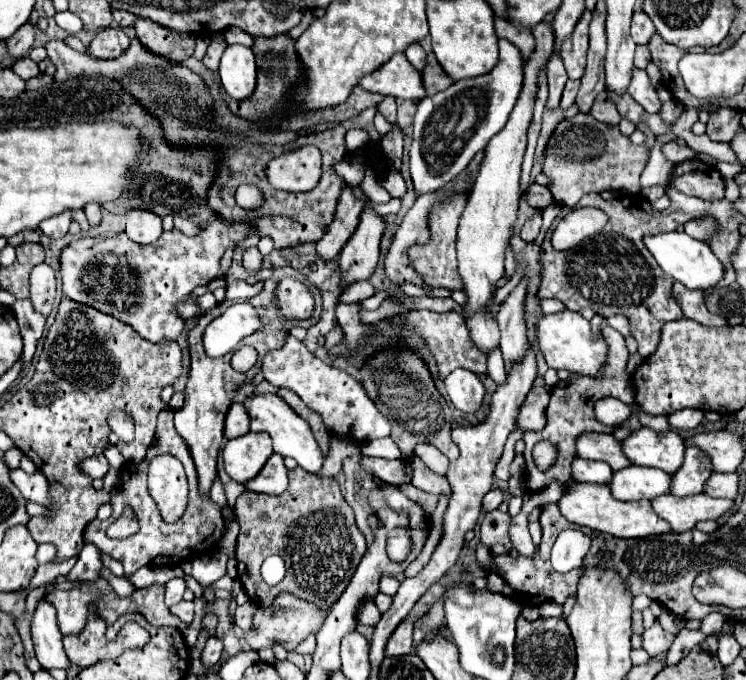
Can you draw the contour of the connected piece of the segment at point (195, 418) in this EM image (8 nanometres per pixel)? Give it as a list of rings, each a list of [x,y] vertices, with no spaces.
[[[225,300],[223,304],[219,304],[217,308],[213,308],[211,312],[203,314],[201,320],[197,322],[197,326],[189,332],[189,348],[191,348],[191,372],[189,372],[189,382],[187,382],[187,388],[185,388],[185,404],[179,412],[175,412],[175,428],[179,432],[179,436],[185,440],[185,444],[189,446],[189,452],[193,456],[193,462],[195,462],[195,468],[197,468],[197,478],[199,478],[199,494],[203,496],[209,496],[209,490],[211,490],[211,484],[215,482],[217,478],[217,454],[219,454],[219,448],[221,448],[221,442],[223,442],[223,420],[225,420],[225,412],[227,408],[231,406],[231,398],[233,398],[233,392],[239,388],[241,382],[253,378],[259,368],[261,368],[261,360],[263,356],[273,350],[273,348],[279,348],[281,344],[281,332],[255,332],[249,340],[245,340],[245,344],[253,346],[257,352],[259,352],[259,360],[257,364],[241,374],[241,372],[235,372],[231,368],[231,360],[229,356],[221,356],[221,358],[209,358],[203,350],[203,342],[201,342],[201,336],[203,336],[203,330],[205,326],[217,316],[217,310],[219,308],[225,308],[229,306],[229,300]]]

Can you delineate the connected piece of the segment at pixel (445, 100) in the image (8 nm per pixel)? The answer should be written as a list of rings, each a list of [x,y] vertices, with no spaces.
[[[501,38],[499,40],[499,62],[495,68],[471,80],[459,80],[447,90],[423,98],[417,106],[413,120],[413,144],[409,152],[409,172],[417,194],[433,192],[445,182],[453,180],[477,152],[481,152],[491,136],[495,136],[509,120],[513,106],[523,86],[523,54],[521,50]]]

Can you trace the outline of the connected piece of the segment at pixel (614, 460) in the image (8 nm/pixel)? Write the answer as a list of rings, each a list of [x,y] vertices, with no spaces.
[[[583,432],[577,442],[577,456],[587,458],[587,460],[601,460],[607,462],[613,470],[625,468],[631,462],[627,456],[623,456],[619,448],[619,440],[613,438],[613,434],[603,434],[603,432]]]

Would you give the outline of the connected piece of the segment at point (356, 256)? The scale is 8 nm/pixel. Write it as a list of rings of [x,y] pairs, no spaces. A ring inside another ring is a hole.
[[[365,208],[357,230],[339,252],[339,266],[343,272],[343,286],[357,280],[367,280],[379,260],[379,244],[385,232],[385,218],[373,208]]]

